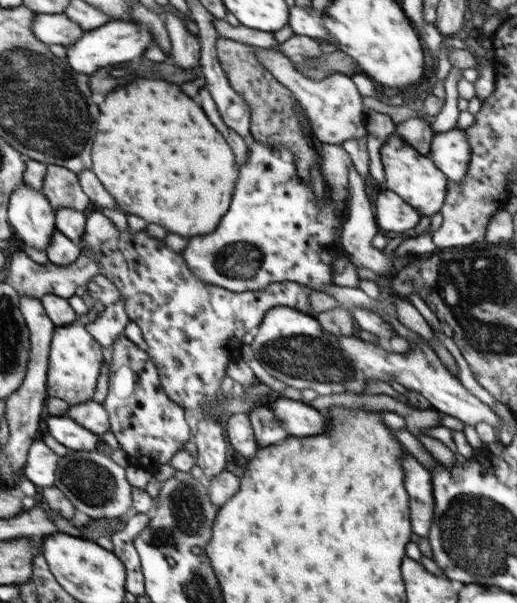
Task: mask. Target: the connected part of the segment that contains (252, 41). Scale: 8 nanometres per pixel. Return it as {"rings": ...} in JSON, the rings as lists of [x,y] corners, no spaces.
{"rings":[[[214,17],[213,25],[219,37],[235,40],[249,46],[258,46],[260,48],[272,48],[278,45],[274,32],[264,32],[263,30],[254,30],[244,25],[233,25],[225,20]]]}

